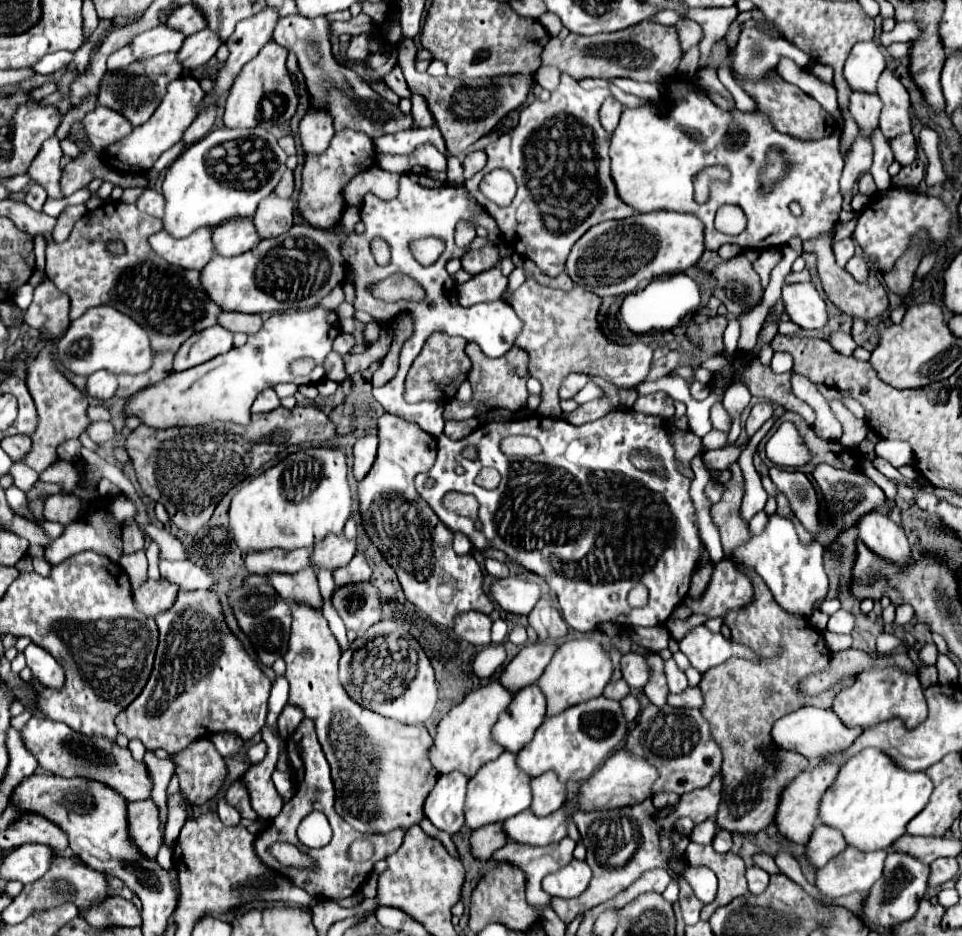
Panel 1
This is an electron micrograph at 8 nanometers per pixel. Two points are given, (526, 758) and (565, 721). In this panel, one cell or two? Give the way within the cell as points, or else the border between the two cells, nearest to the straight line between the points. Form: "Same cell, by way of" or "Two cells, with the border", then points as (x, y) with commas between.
Same cell, by way of (549, 742)

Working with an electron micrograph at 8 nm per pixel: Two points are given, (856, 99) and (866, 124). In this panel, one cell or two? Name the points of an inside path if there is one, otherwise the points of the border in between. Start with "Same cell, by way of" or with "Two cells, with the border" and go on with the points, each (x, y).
Same cell, by way of (865, 120)

